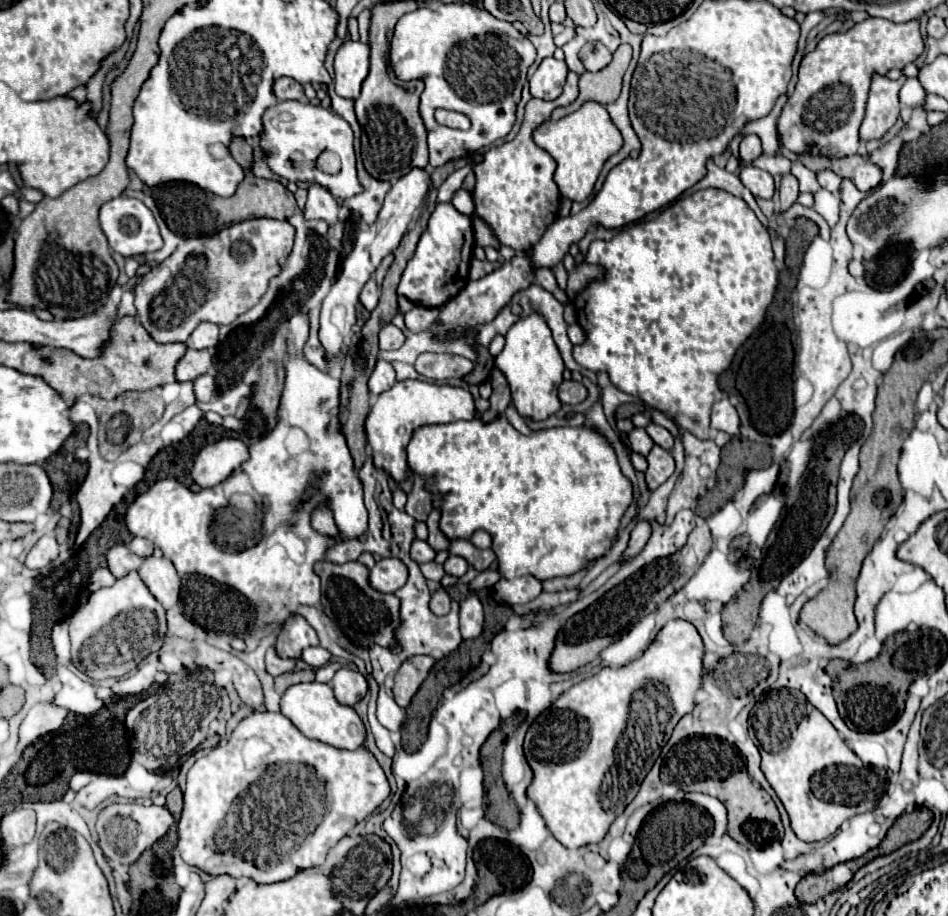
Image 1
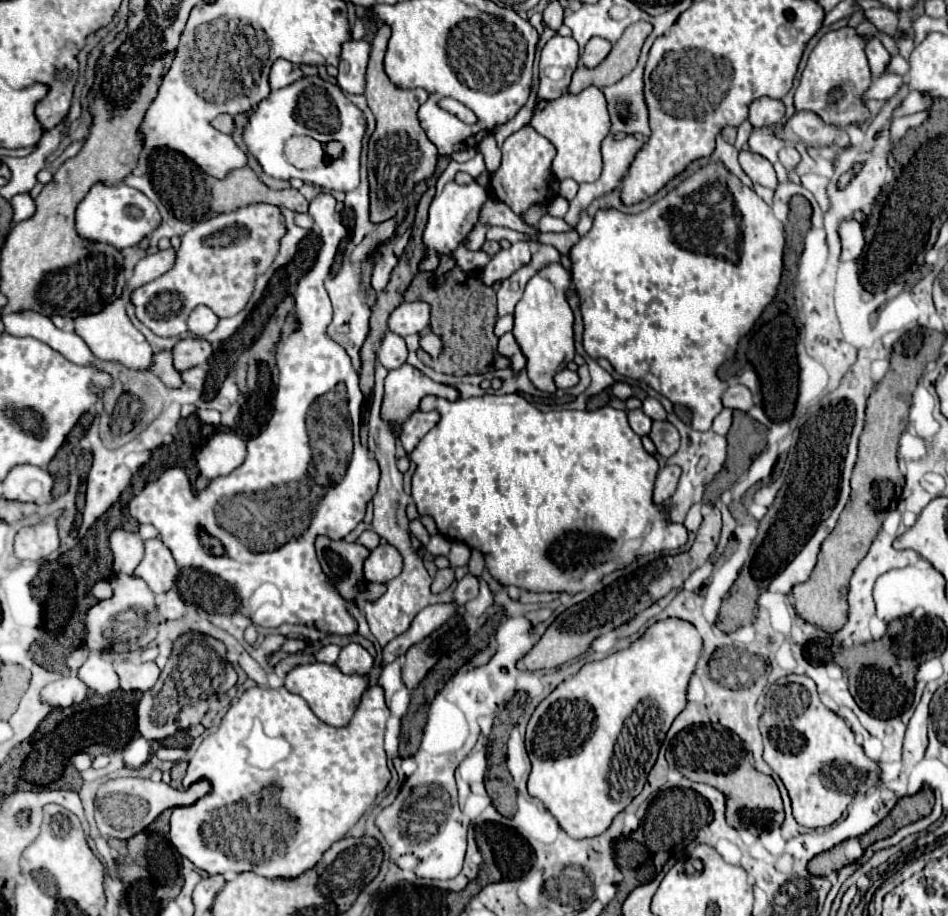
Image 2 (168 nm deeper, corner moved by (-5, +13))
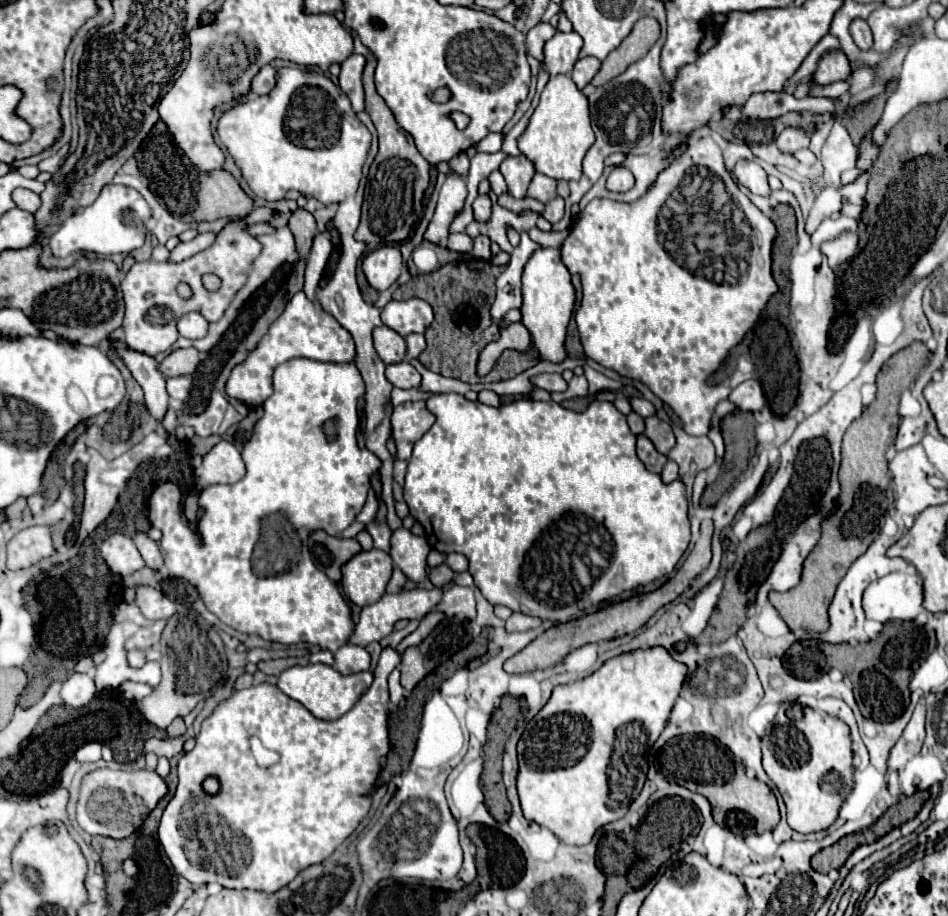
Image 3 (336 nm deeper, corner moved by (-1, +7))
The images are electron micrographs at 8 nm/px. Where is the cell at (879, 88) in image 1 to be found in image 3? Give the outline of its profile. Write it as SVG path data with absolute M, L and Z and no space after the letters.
M854 19L850 23L850 35L860 49L870 49L872 47L872 31L870 31L870 27L864 19Z

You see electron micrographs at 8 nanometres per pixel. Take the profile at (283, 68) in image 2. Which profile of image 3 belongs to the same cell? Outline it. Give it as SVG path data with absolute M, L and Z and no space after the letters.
M264 65L258 75L252 79L250 83L250 93L256 93L256 95L264 95L264 93L270 93L276 85L276 69L270 67L270 65Z

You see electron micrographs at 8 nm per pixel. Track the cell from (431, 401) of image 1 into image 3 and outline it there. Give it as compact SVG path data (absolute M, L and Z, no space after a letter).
M408 361L390 363L386 367L386 377L394 387L400 387L400 389L412 389L420 385L420 373Z

